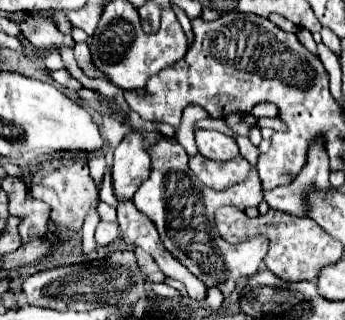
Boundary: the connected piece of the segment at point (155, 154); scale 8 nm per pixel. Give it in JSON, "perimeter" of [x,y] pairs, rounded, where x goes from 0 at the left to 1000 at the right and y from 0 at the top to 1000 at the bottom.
{"perimeter":[[[464,441],[452,459],[429,466],[441,497],[435,553],[400,584],[388,609],[388,641],[446,691],[458,709],[464,747],[475,772],[539,828],[597,897],[626,891],[638,909],[678,909],[684,878],[701,866],[725,866],[759,828],[759,809],[777,784],[771,741],[730,741],[707,759],[655,759],[620,716],[620,666],[638,641],[678,641],[690,653],[713,653],[725,641],[754,641],[759,628],[759,566],[748,553],[748,528],[730,522],[713,566],[696,566],[661,591],[626,597],[597,584],[545,522],[545,478],[510,441]]]}

